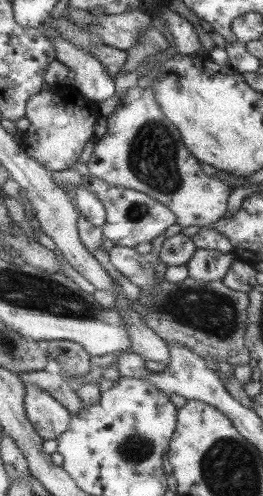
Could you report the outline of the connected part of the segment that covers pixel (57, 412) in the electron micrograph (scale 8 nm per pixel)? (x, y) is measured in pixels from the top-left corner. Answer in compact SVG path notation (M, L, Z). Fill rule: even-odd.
M23 384L23 409L34 432L44 440L54 440L69 425L71 414L38 386Z

